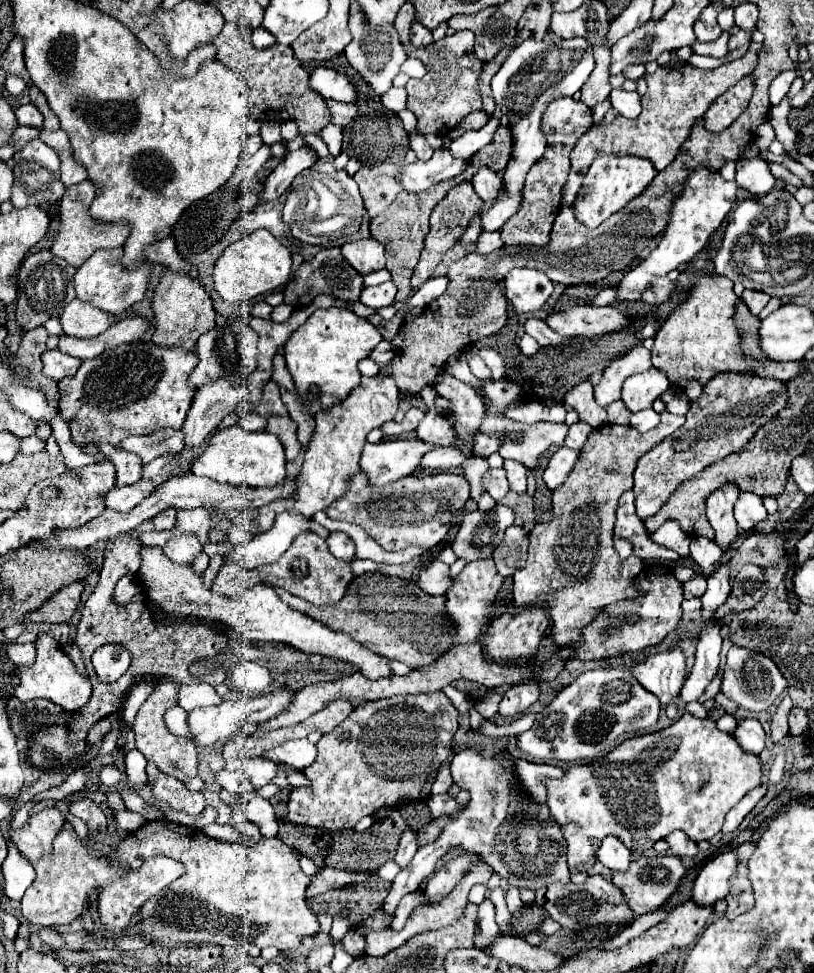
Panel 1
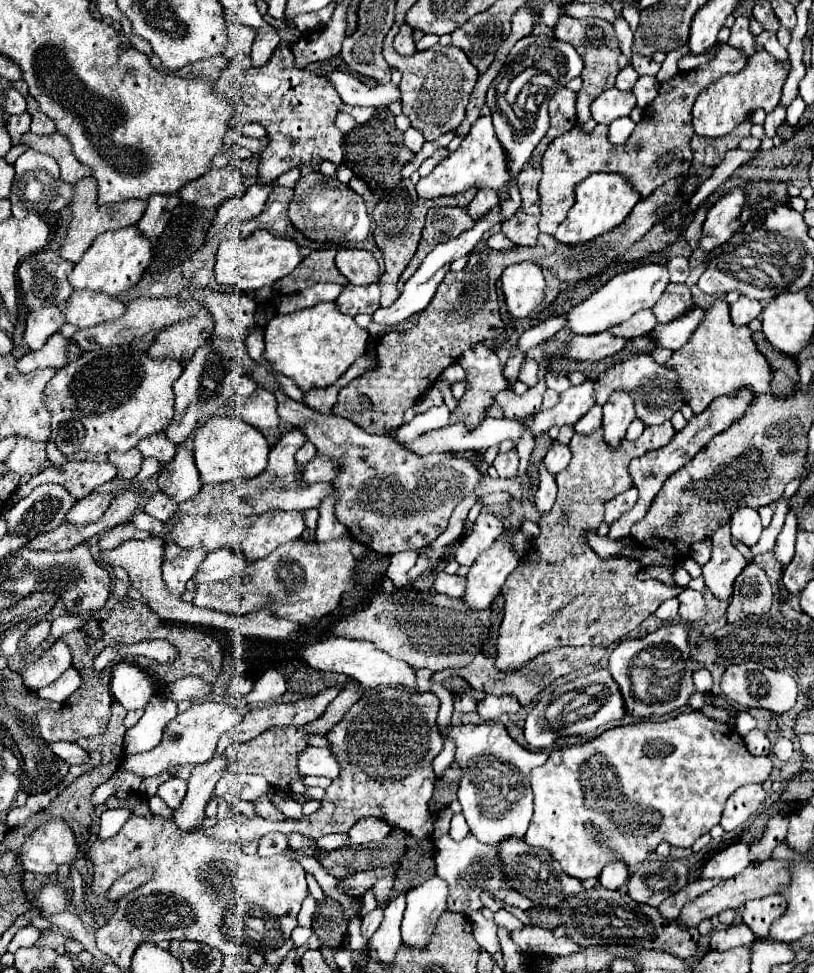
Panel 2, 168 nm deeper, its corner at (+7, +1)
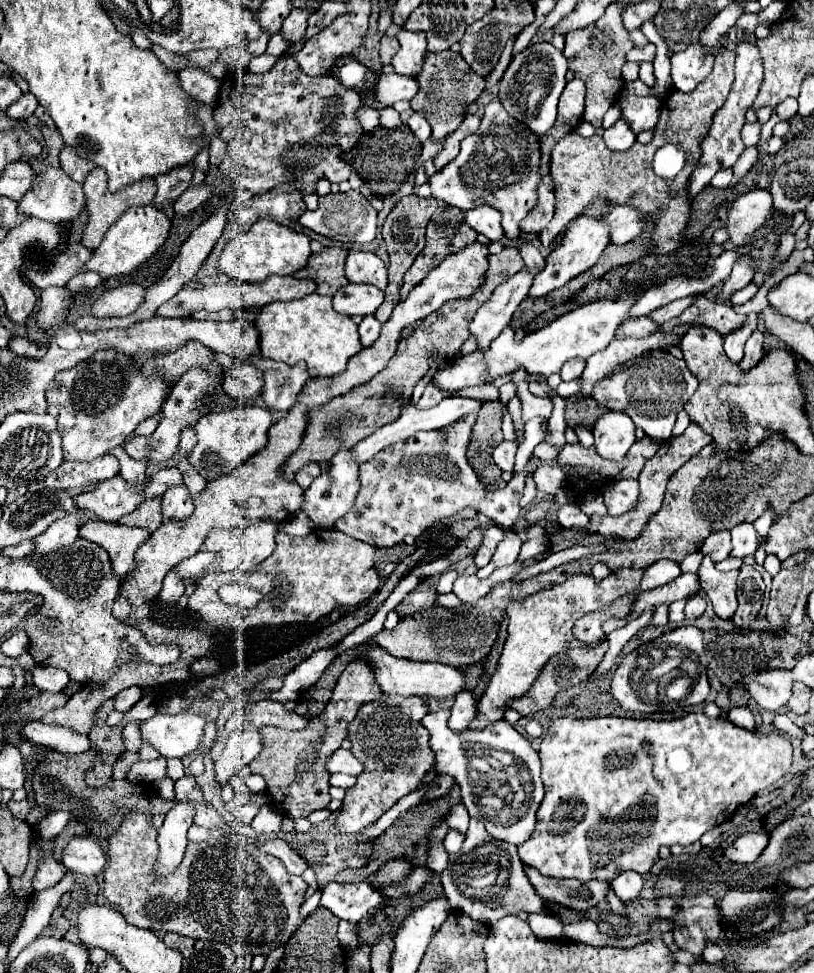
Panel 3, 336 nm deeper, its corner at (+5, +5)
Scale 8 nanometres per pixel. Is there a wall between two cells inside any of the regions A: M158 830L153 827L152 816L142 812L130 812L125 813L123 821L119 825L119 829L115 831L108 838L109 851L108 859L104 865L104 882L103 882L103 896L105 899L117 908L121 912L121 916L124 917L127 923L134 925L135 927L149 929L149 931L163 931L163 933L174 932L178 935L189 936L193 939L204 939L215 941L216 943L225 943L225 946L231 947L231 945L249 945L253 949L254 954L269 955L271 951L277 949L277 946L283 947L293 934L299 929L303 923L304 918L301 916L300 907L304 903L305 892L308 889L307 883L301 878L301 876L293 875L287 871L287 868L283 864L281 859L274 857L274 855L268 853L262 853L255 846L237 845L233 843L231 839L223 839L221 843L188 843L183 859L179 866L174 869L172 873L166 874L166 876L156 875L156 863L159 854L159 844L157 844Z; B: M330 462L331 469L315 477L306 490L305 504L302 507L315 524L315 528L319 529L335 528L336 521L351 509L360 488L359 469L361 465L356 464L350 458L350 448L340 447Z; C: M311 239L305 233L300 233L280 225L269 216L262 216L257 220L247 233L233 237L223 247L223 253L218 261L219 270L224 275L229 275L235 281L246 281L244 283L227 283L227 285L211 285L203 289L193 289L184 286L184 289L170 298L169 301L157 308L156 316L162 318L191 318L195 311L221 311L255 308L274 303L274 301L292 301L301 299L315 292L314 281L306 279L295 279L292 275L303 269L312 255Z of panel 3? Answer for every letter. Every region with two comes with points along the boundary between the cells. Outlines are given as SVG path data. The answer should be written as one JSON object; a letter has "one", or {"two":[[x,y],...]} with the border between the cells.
{"A":"one","B":"one","C":{"two":[[291,276],[270,275],[264,280],[246,282]]}}

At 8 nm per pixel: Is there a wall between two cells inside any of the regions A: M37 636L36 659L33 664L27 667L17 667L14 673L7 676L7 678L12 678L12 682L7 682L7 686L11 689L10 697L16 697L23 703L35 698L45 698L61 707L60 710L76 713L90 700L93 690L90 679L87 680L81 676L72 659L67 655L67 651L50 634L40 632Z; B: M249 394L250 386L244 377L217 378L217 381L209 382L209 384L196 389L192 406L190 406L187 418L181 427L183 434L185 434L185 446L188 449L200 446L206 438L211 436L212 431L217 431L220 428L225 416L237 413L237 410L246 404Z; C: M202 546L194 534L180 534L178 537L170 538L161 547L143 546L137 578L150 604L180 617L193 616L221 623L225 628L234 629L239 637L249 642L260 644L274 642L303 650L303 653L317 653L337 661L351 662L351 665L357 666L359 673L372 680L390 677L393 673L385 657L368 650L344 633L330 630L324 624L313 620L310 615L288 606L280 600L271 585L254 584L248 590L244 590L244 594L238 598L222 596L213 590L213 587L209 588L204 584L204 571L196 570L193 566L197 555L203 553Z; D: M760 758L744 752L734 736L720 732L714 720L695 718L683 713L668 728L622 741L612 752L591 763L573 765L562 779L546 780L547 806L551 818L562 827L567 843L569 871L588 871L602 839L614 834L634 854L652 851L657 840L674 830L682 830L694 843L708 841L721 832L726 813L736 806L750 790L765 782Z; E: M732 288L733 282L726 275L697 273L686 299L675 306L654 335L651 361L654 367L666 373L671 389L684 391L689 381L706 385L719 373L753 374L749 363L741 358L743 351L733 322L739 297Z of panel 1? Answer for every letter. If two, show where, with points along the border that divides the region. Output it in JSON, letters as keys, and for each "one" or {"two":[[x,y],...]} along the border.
{"A":"one","B":"one","C":{"two":[[161,547],[161,551],[172,561],[178,564],[192,565]]},"D":"one","E":"one"}

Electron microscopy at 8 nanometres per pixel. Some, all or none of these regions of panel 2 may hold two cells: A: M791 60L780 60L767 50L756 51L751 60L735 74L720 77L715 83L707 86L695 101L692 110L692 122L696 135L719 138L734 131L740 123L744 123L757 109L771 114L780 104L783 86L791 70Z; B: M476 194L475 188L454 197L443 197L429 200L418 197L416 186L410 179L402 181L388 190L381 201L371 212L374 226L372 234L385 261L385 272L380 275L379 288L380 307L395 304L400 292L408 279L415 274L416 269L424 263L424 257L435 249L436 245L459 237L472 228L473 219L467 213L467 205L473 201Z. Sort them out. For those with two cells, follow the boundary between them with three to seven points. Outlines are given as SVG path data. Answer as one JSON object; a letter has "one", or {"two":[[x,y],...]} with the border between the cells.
{"A":"one","B":{"two":[[465,208],[456,205],[434,207],[426,213],[416,251],[398,279],[400,291]]}}

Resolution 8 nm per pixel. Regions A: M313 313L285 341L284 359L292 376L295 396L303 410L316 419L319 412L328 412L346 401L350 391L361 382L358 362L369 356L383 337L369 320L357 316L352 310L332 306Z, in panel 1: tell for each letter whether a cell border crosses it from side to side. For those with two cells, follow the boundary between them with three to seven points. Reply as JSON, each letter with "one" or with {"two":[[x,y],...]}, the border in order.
{"A":"one"}

